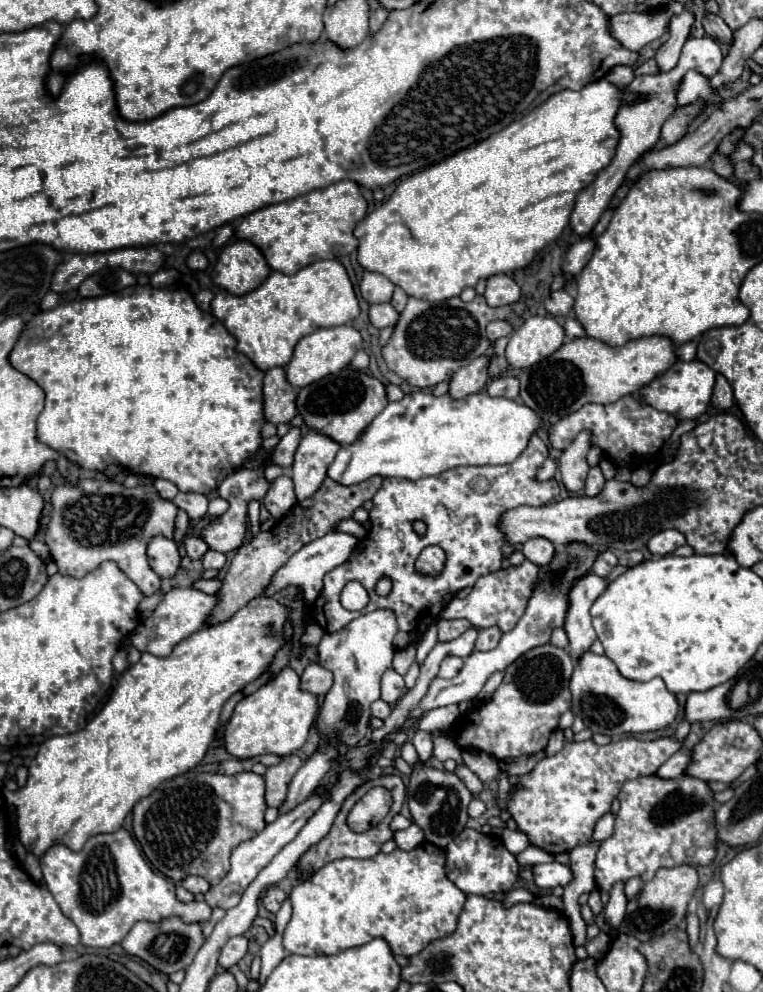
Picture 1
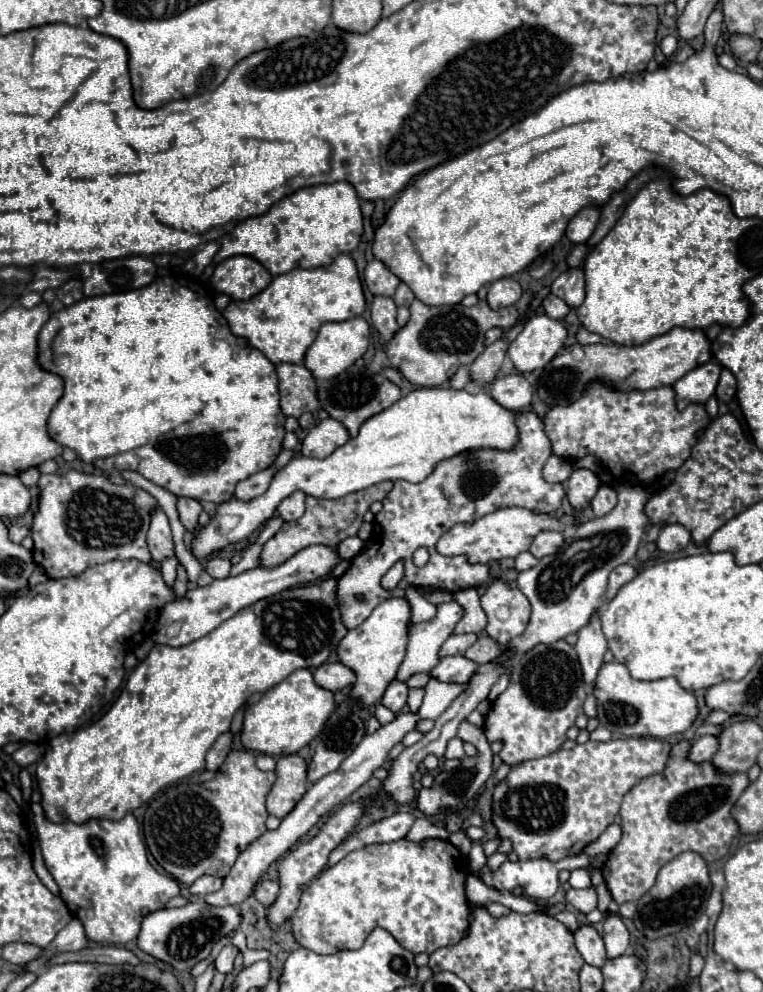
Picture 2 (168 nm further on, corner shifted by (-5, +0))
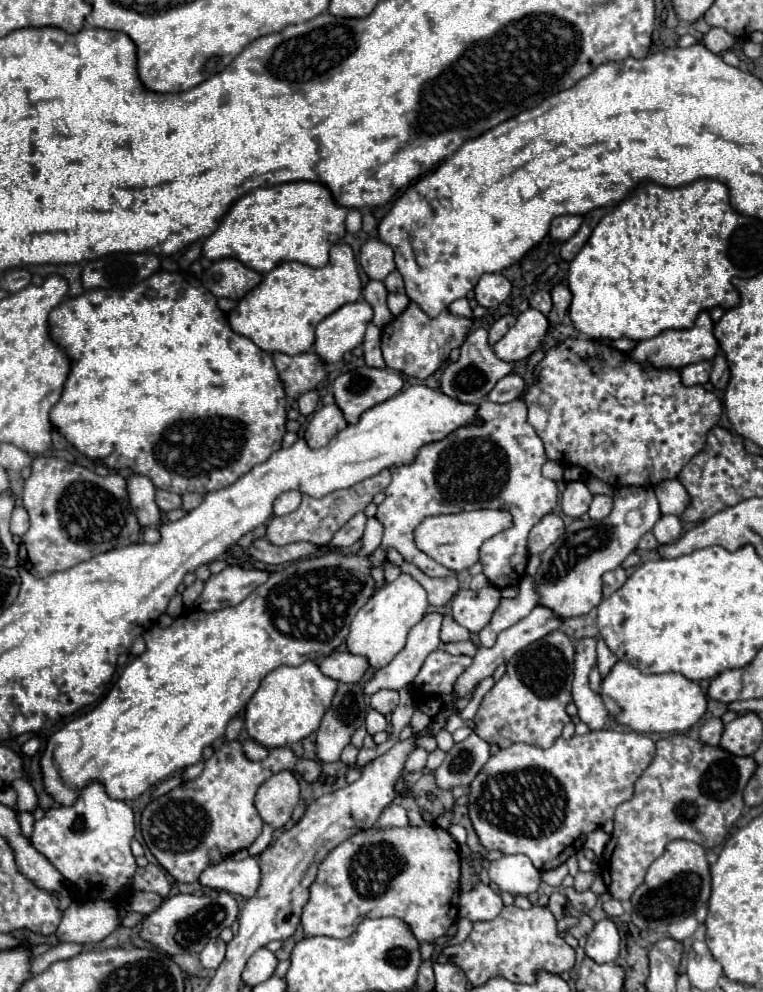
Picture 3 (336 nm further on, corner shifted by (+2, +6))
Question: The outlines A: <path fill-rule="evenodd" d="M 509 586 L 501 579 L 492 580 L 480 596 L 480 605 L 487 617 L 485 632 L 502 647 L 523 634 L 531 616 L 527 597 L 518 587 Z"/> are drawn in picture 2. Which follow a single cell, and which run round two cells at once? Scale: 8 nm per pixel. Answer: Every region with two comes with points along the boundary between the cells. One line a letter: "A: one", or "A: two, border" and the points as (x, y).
A: one

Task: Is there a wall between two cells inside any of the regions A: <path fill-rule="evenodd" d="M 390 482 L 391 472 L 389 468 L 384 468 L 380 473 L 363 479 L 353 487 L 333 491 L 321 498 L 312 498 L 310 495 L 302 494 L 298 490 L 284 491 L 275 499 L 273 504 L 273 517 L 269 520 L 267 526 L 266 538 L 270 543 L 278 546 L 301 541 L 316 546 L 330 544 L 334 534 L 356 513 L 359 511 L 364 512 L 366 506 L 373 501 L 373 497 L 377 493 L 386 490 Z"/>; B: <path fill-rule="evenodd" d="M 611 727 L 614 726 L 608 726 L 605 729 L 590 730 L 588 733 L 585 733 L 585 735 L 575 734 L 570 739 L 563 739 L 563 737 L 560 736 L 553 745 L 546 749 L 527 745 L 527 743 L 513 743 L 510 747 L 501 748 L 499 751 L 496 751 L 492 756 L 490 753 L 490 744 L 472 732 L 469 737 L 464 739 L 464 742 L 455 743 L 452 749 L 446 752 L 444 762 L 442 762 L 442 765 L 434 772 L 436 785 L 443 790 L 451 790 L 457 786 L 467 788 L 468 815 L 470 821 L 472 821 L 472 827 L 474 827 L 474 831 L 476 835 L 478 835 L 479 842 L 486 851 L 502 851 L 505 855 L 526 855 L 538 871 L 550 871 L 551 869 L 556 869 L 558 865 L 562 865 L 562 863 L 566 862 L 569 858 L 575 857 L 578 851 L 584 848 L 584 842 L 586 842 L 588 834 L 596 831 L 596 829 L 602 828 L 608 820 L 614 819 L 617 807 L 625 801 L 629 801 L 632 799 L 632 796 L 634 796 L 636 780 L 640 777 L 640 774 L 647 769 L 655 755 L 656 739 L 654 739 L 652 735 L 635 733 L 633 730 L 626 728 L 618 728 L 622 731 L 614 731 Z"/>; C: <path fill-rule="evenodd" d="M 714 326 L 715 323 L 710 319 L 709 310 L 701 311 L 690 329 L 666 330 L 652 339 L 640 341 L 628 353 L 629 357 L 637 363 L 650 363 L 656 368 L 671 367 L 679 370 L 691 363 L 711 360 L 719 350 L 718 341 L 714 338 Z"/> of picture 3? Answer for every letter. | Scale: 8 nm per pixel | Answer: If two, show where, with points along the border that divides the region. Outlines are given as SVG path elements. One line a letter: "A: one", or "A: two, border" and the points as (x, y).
A: two, border (303, 494), (294, 510), (286, 514), (273, 516)
B: two, border (491, 756), (479, 769), (467, 785), (467, 788)
C: one

